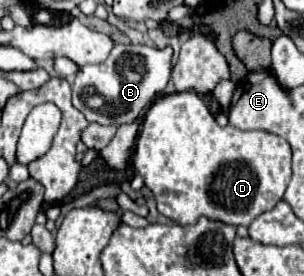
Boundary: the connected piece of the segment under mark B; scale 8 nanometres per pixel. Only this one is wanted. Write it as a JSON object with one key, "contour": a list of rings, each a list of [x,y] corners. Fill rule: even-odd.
{"contour":[[[117,44],[107,62],[95,64],[95,66],[83,66],[77,72],[77,78],[73,82],[73,106],[85,114],[89,122],[103,124],[103,126],[119,126],[119,124],[131,124],[131,120],[139,120],[141,114],[157,100],[157,96],[165,90],[173,66],[173,48],[155,48],[147,44]],[[99,94],[105,98],[105,104],[109,104],[107,110],[91,110],[85,104],[85,96]]]}

